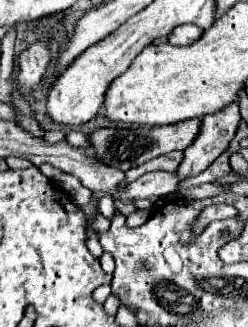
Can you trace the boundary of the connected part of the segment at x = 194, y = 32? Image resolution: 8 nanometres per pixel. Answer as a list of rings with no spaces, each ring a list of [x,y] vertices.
[[[181,25],[181,27],[175,27],[171,33],[169,33],[169,43],[171,45],[189,45],[193,43],[195,39],[201,37],[201,27],[197,25]]]

